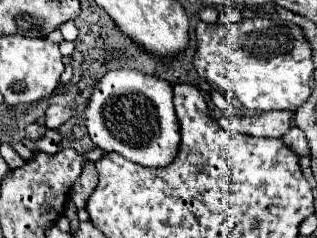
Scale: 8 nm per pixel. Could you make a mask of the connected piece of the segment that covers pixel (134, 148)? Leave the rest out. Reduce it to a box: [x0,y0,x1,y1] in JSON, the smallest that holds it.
[85,69,179,167]

